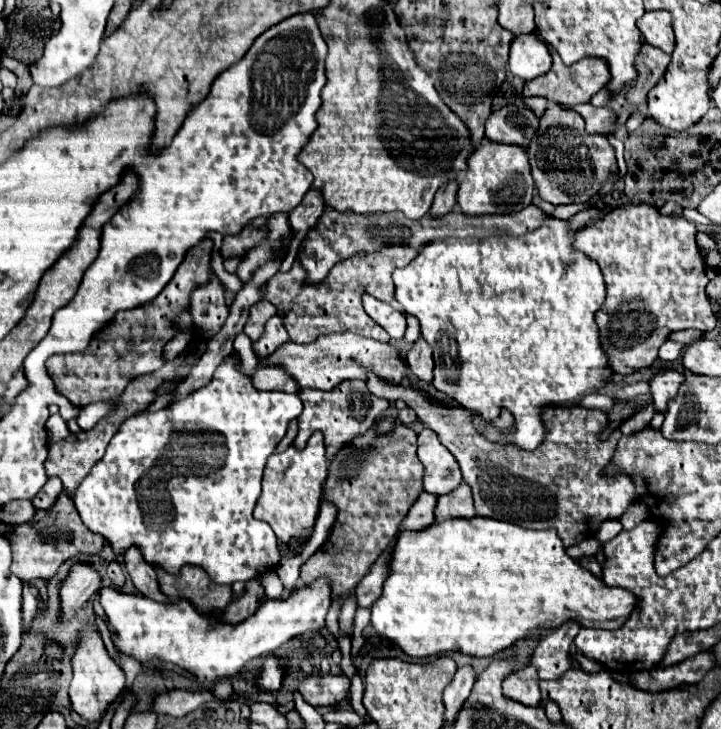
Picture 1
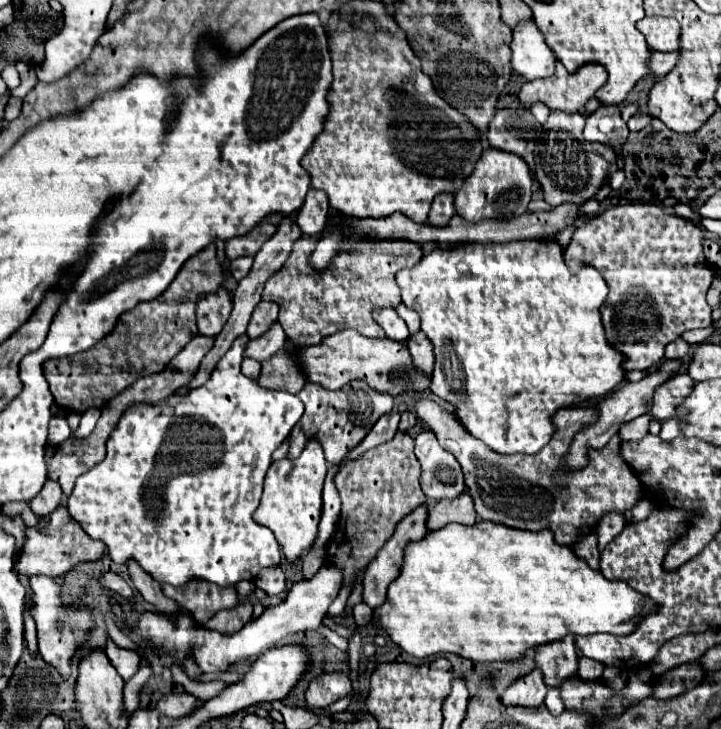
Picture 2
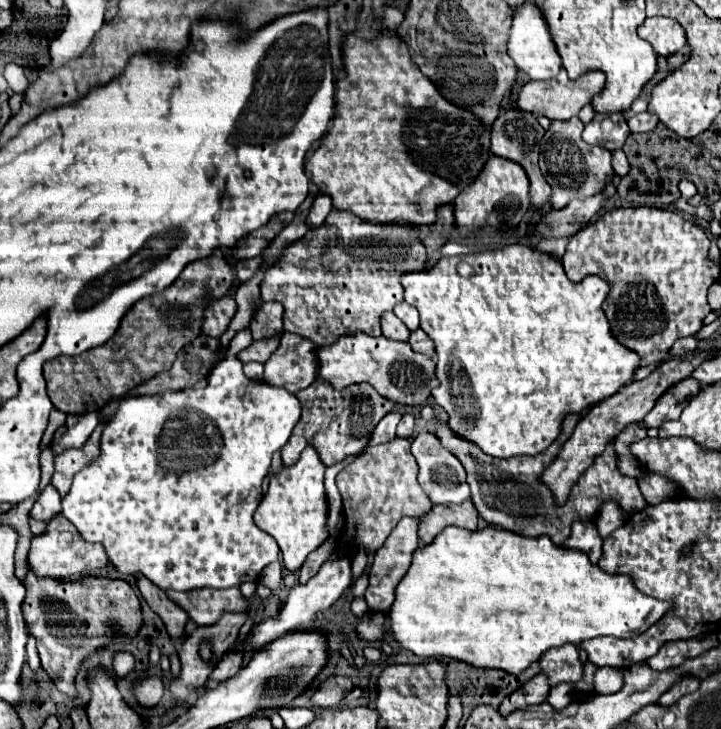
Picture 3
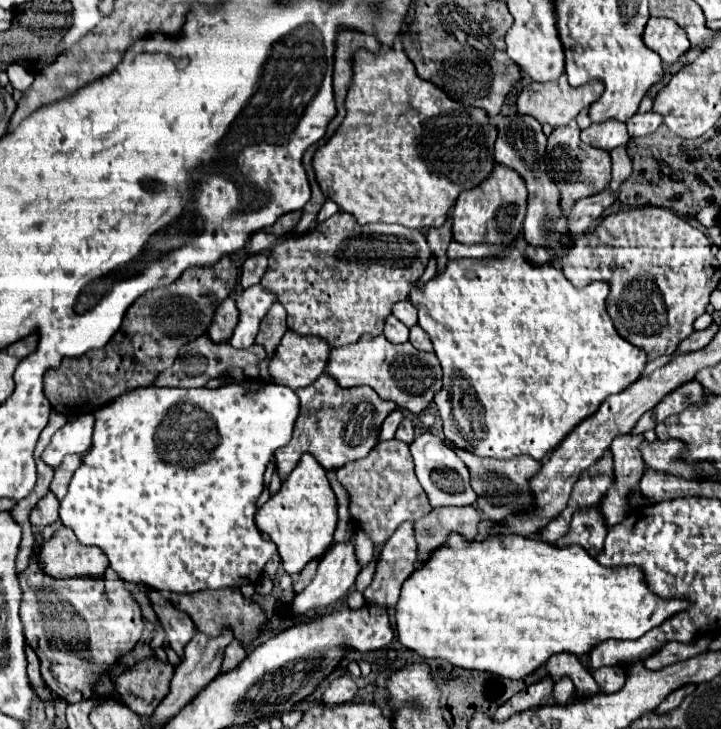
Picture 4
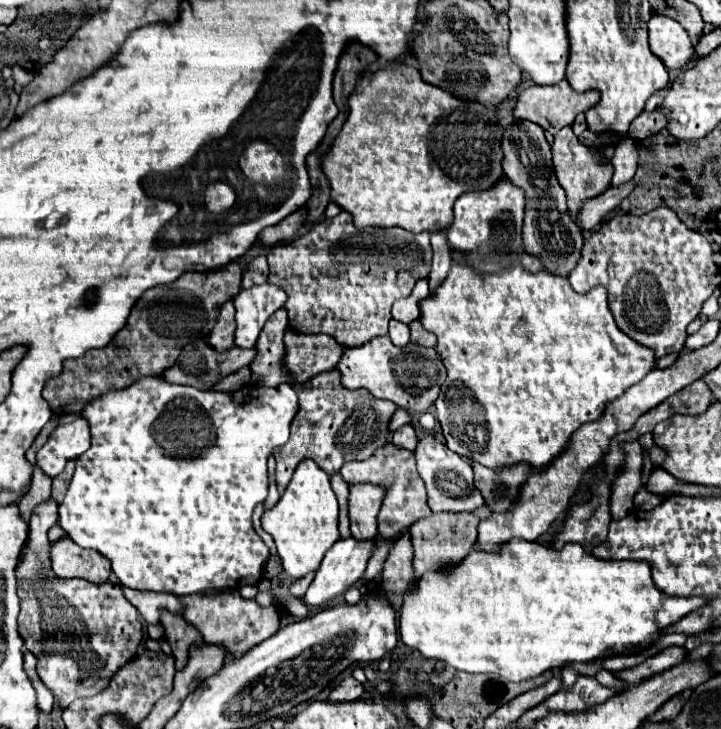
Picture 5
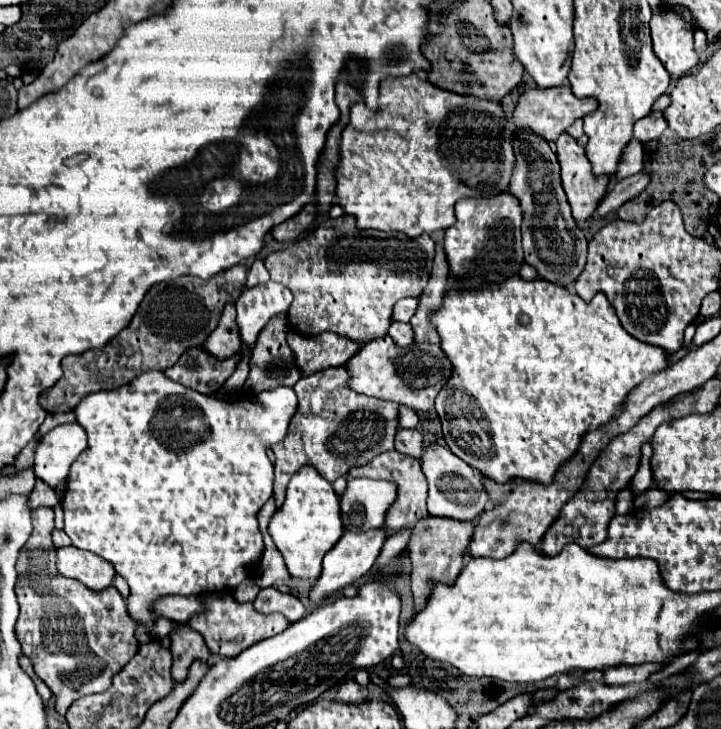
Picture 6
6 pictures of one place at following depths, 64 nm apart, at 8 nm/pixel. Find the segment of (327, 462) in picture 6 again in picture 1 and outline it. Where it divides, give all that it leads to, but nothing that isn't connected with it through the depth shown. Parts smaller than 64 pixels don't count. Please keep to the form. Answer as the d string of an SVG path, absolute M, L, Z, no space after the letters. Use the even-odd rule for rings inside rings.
M362 380L342 382L342 386L334 388L332 392L300 388L298 394L300 400L304 402L304 412L298 418L298 436L294 440L294 446L304 448L314 432L322 432L328 458L332 458L340 448L348 446L356 436L362 436L384 414L384 410L390 408L390 402L370 394L366 382Z

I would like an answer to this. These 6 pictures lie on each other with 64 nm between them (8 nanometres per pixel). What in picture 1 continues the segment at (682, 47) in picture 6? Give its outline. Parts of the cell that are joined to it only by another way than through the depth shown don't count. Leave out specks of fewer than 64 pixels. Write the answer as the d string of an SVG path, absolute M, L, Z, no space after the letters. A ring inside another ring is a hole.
M646 12L638 20L638 28L644 34L644 42L650 46L660 48L666 54L672 54L674 50L674 28L672 28L672 16L666 12Z

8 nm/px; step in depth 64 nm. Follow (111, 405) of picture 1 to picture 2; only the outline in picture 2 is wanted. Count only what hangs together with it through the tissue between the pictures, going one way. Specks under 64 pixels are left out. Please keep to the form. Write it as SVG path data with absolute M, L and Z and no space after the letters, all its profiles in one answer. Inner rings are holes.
M98 408L86 410L86 412L82 414L82 418L80 418L80 426L78 426L78 430L74 430L74 432L72 432L72 438L76 438L76 440L86 438L86 436L94 430L94 426L96 426L98 418L100 418L100 410L98 410Z

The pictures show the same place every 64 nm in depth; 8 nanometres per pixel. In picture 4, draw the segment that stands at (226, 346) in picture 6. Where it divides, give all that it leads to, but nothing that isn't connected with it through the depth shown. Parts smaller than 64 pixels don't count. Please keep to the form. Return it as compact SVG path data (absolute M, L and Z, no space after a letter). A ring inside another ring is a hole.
M226 298L226 302L222 302L222 306L218 306L218 310L214 314L214 322L210 324L210 330L208 330L210 340L212 342L228 342L232 338L236 322L238 322L236 302L232 298Z

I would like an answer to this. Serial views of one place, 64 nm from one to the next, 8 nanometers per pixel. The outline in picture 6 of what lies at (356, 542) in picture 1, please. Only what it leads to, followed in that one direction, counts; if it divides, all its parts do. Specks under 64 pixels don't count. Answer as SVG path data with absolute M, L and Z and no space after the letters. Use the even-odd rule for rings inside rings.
M390 450L386 454L378 454L378 458L374 458L374 462L370 462L370 466L360 466L358 470L350 470L348 476L390 480L390 482L398 484L398 498L386 514L386 530L388 532L396 532L402 528L414 528L414 524L418 520L428 516L426 514L426 490L428 490L428 486L426 486L426 478L422 476L420 462L416 458L406 458L406 454L398 454L396 450Z

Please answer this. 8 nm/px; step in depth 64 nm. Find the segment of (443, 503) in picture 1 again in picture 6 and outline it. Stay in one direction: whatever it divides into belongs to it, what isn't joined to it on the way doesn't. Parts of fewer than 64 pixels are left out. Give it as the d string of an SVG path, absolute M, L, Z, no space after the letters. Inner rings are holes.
M424 518L414 526L414 534L410 538L408 550L412 560L412 596L414 596L414 612L426 606L426 600L432 592L432 584L444 582L454 584L458 574L468 562L466 546L470 544L474 532L474 522L470 526L462 526L460 522L446 522L446 518Z

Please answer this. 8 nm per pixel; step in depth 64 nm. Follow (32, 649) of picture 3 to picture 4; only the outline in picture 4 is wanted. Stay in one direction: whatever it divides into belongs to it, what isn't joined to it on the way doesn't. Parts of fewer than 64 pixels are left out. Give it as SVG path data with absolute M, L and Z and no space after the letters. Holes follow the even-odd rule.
M26 648L26 658L28 658L28 678L30 678L30 684L34 686L36 694L42 700L52 700L50 692L44 688L44 682L40 676L40 662L38 662L38 656L32 652L32 648Z

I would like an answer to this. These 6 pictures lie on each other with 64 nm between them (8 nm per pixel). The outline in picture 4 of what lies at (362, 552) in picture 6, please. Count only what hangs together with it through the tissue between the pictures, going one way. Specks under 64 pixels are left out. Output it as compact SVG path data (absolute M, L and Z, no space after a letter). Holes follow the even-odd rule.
M352 542L334 544L320 560L314 580L304 588L304 592L296 594L292 602L292 612L300 616L310 608L316 606L326 608L334 604L344 594L348 594L360 570L362 566L356 558L354 544Z

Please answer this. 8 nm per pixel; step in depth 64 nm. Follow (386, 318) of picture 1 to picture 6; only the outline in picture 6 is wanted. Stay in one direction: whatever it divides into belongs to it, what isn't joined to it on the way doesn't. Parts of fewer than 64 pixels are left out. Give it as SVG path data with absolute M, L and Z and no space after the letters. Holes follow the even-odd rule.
M392 322L390 324L390 338L398 344L398 346L410 346L414 342L414 332L410 324L404 322Z

